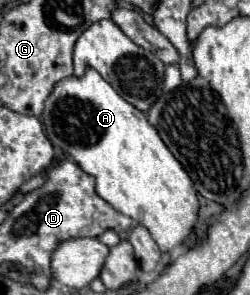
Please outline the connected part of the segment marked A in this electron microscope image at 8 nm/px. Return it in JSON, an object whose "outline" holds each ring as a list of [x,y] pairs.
{"outline":[[[88,68],[82,78],[70,76],[62,80],[62,84],[58,84],[58,88],[54,88],[50,98],[46,100],[42,122],[50,142],[60,146],[76,160],[76,164],[84,172],[96,178],[98,196],[118,212],[130,216],[136,224],[144,226],[162,252],[170,252],[174,246],[184,244],[186,238],[194,232],[198,224],[200,202],[190,176],[166,148],[156,128],[146,120],[146,114],[126,102],[98,72]]]}

